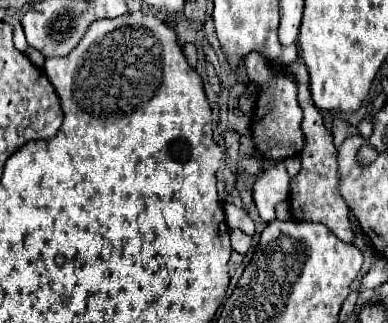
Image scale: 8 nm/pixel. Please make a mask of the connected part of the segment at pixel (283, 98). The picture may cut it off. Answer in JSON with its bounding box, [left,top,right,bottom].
[243,52,305,176]

